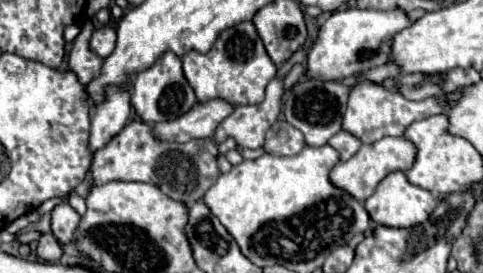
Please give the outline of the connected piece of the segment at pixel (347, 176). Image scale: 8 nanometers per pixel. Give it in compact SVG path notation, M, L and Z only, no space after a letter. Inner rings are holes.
M404 136L382 138L380 142L374 142L374 144L362 144L360 150L348 162L338 162L330 172L330 182L336 188L354 196L356 200L364 202L368 196L374 194L376 186L380 184L380 180L384 176L388 176L390 172L396 172L396 170L408 172L410 166L414 164L414 158L416 158L416 146L412 146L412 142L408 142Z

